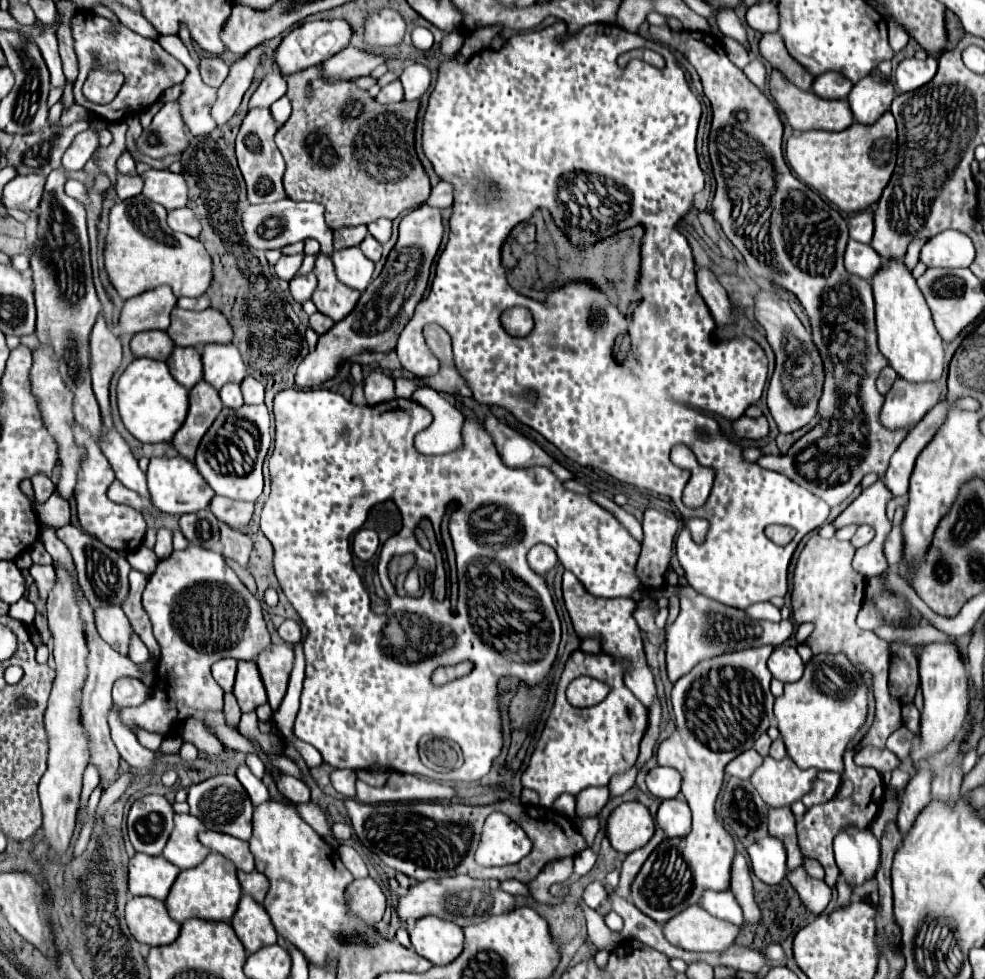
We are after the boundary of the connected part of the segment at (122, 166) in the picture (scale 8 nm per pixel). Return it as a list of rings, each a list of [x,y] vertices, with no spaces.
[[[128,151],[118,157],[118,171],[124,175],[136,175],[136,163]]]

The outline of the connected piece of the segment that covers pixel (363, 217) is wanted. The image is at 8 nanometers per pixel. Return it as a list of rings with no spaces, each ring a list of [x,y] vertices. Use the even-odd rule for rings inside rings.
[[[320,65],[292,73],[288,77],[286,97],[292,101],[292,115],[278,129],[276,145],[286,161],[284,189],[290,199],[322,203],[326,207],[326,223],[332,229],[368,225],[380,217],[396,219],[402,211],[426,203],[430,181],[414,149],[420,101],[400,101],[400,109],[390,109],[360,89],[354,79],[326,81]]]

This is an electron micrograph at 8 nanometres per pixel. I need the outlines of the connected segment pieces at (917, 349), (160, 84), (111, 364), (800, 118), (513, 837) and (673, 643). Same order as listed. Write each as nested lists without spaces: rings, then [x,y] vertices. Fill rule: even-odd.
[[[890,261],[874,275],[872,289],[876,299],[878,349],[888,359],[888,365],[908,383],[938,383],[944,373],[944,343],[912,273],[902,261]]]
[[[78,11],[76,17],[72,19],[72,35],[74,35],[74,49],[78,51],[78,63],[80,63],[80,73],[74,83],[76,103],[86,107],[88,111],[94,111],[98,117],[102,117],[110,123],[124,121],[124,117],[128,117],[130,113],[140,115],[142,111],[132,111],[132,109],[150,107],[152,103],[156,103],[162,97],[162,93],[168,87],[182,83],[188,73],[186,67],[178,59],[174,59],[168,51],[164,51],[156,39],[146,39],[146,37],[134,33],[132,29],[128,29],[126,25],[122,25],[122,23],[114,25],[112,21],[98,17],[94,13],[86,13],[86,17],[84,17],[84,11]],[[92,67],[126,73],[126,83],[120,89],[120,95],[108,105],[94,105],[82,95],[82,85]]]
[[[102,313],[98,315],[90,335],[90,349],[92,349],[92,387],[102,411],[104,427],[110,431],[114,429],[114,421],[110,415],[110,381],[114,371],[120,367],[122,345],[120,339],[106,327],[106,319]]]
[[[774,69],[770,75],[770,93],[772,93],[778,109],[784,113],[784,117],[796,131],[810,131],[810,129],[844,131],[854,121],[846,99],[822,99],[822,97],[814,95],[812,91],[800,91],[794,83],[788,83],[788,79],[778,69]]]
[[[496,811],[484,823],[476,861],[484,867],[510,865],[518,863],[530,851],[532,843],[526,833],[500,833],[500,811]]]
[[[666,585],[662,589],[651,592],[651,596],[656,599],[662,596],[669,598],[672,594],[680,599],[680,615],[670,627],[666,627],[666,663],[668,663],[668,677],[672,683],[676,683],[682,675],[686,675],[702,659],[708,659],[720,653],[758,647],[758,645],[776,647],[794,635],[792,621],[778,621],[778,623],[750,621],[744,611],[728,609],[726,605],[700,595],[690,585]]]

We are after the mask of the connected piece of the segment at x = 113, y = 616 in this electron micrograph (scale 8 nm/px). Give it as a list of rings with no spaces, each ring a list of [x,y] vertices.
[[[102,607],[96,613],[96,629],[100,637],[114,647],[120,655],[128,657],[128,647],[130,647],[130,637],[134,633],[130,621],[126,619],[122,607]]]

